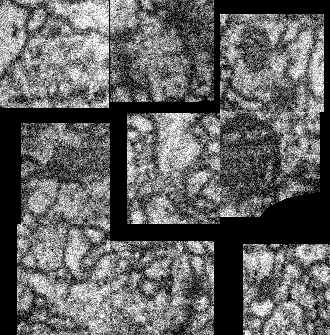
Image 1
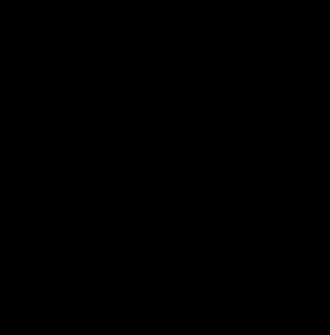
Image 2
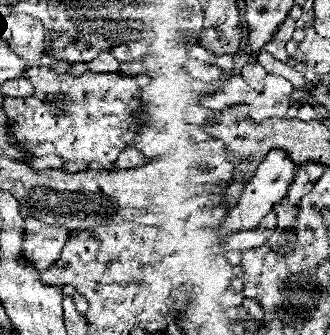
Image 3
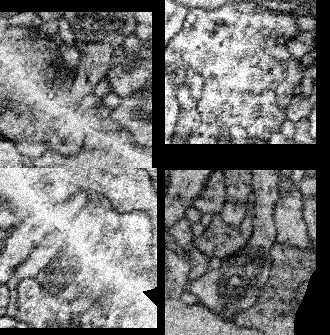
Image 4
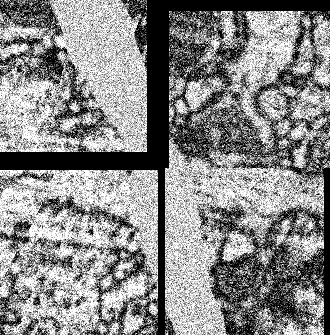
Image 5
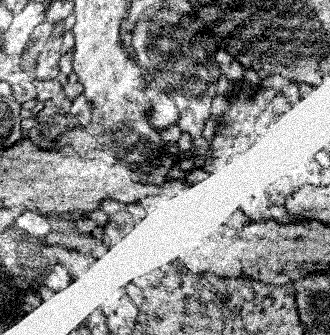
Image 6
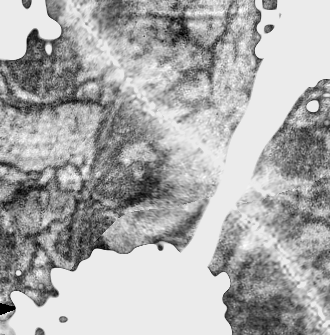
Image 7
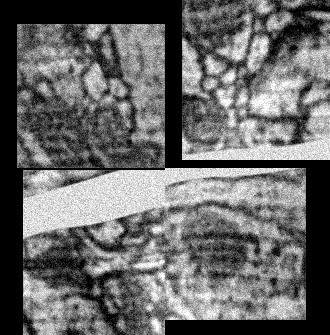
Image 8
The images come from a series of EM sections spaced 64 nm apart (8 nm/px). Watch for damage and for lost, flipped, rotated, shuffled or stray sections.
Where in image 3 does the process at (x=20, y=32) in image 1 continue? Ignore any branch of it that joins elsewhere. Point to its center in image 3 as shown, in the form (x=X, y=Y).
(x=275, y=174)

